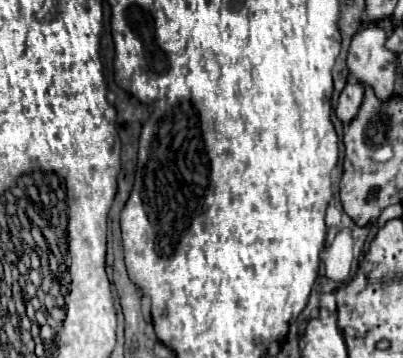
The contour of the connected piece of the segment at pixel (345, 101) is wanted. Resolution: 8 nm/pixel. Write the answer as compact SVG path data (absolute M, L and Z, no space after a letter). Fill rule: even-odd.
M349 80L341 92L341 98L339 98L339 104L337 104L337 116L343 124L351 122L351 118L357 114L359 106L361 106L361 100L363 100L363 84L359 80Z

